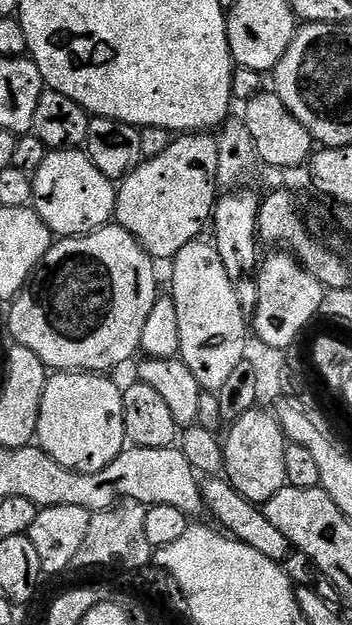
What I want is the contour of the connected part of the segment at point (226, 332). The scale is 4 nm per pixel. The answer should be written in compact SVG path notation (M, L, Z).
M210 240L185 243L185 247L177 251L171 267L169 296L177 307L181 334L178 358L193 371L193 379L197 379L204 391L218 394L229 375L248 356L248 314L237 300L233 279L229 279L229 271L225 271L225 263L221 263L221 255L217 255L217 247Z

